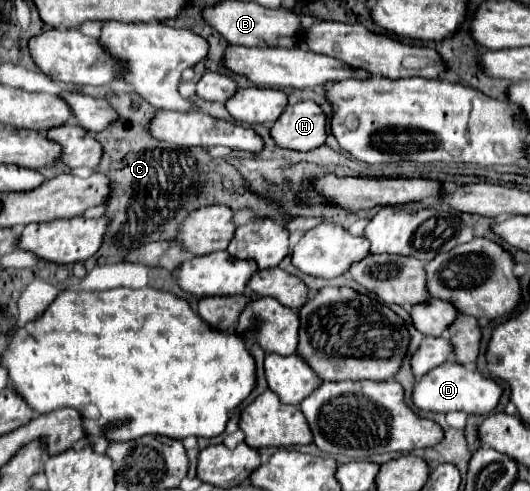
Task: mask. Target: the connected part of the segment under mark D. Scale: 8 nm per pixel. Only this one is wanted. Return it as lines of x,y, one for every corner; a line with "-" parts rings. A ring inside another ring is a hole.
446,361
418,379
412,391
412,403
422,411
436,411
436,413
464,411
464,413
488,415
498,405
500,395
502,395
502,389
494,379
482,377
478,371
474,369
470,371
464,365
456,365
454,361

